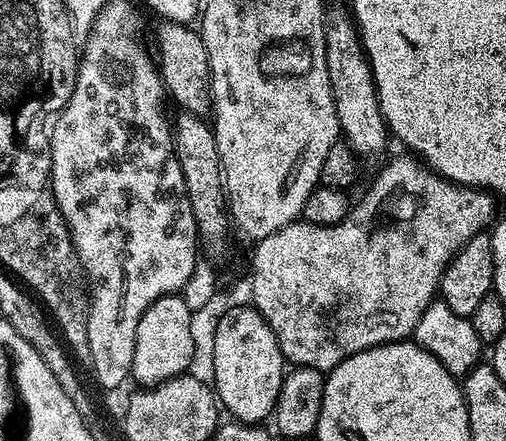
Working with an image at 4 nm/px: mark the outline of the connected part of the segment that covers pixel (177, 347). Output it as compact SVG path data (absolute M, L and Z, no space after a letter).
M166 294L151 302L142 312L138 320L130 378L134 383L147 388L185 373L192 362L192 353L196 350L196 342L192 339L193 311L186 308L183 297L176 294Z

